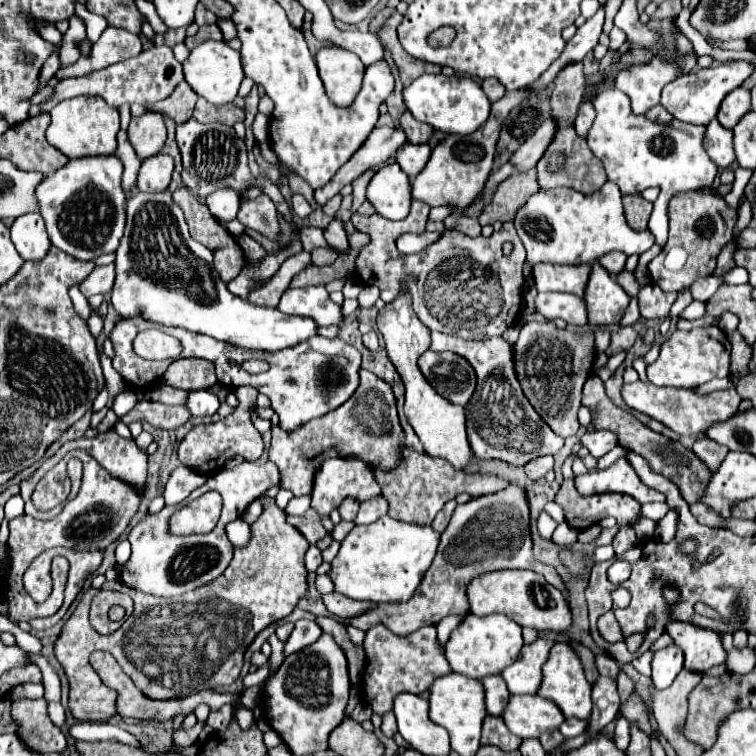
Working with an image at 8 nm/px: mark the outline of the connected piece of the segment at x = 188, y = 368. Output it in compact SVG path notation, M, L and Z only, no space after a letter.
M180 358L168 366L162 380L164 384L170 384L180 390L198 390L200 384L208 384L208 380L216 380L214 364L198 358Z

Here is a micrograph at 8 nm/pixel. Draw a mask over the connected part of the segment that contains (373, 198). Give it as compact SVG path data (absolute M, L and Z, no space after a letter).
M384 164L368 184L368 200L388 220L402 220L410 212L410 178L402 168L394 164Z

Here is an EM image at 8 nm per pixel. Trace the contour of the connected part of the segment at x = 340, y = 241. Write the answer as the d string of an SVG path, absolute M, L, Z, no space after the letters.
M332 220L330 226L324 230L324 238L326 238L326 242L330 244L332 250L342 252L344 250L344 242L346 242L346 232L344 232L342 222L340 220Z

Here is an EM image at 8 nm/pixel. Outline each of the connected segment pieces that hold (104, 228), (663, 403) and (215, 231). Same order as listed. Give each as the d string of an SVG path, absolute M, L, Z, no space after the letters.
M114 154L112 156L88 156L88 158L70 160L64 168L60 168L60 172L52 172L44 178L44 182L36 190L36 198L40 204L40 214L46 220L50 242L56 248L60 248L62 252L78 260L94 260L100 254L116 252L118 242L124 232L124 220L126 220L124 216L126 196L120 186L122 170L124 170L124 164Z
M634 382L622 386L622 398L624 402L642 414L648 414L650 418L662 422L670 430L678 434L700 434L708 424L728 420L728 416L734 416L740 404L740 396L736 390L718 390L710 394L698 394L692 388L668 388L668 386L654 386L650 382Z
M180 188L172 196L178 202L178 206L184 210L192 238L202 242L208 250L212 250L214 268L220 274L220 278L226 284L234 280L242 270L240 264L244 264L244 258L240 256L240 248L236 248L236 240L232 240L232 236L210 214L208 206L198 202L198 198L192 192L188 192L188 188Z

